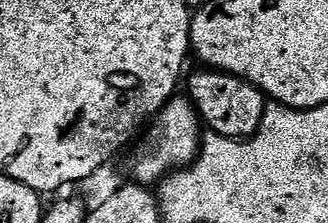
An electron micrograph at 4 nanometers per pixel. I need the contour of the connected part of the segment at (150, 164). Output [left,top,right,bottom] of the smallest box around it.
[132,98,203,185]

